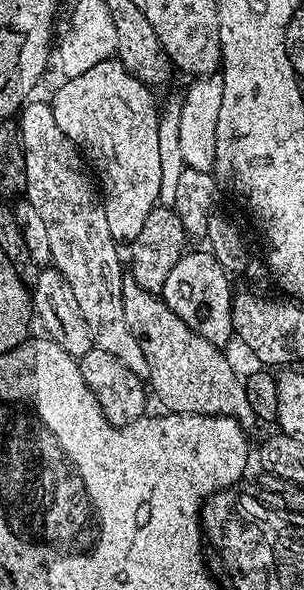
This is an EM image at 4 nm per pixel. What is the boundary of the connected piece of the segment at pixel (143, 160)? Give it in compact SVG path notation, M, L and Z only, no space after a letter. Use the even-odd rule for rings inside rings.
M117 58L97 62L97 66L77 74L77 78L66 78L63 85L49 97L53 110L53 119L61 126L61 134L69 138L81 149L83 159L99 176L98 187L101 189L101 203L105 218L109 222L109 234L116 242L130 242L141 234L145 218L159 204L161 194L161 154L157 147L157 126L160 113L157 102L151 97L152 89L148 85L133 82L128 76L123 63Z

